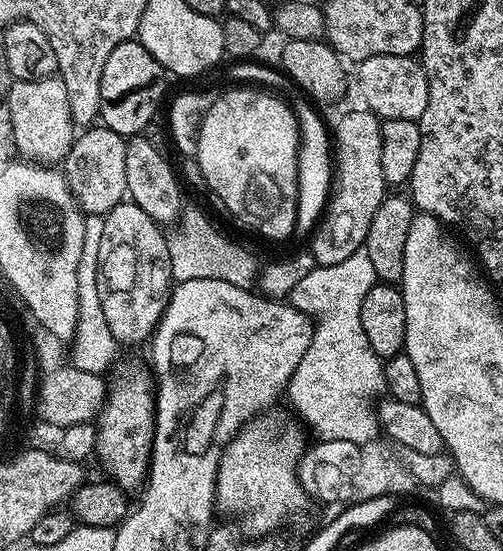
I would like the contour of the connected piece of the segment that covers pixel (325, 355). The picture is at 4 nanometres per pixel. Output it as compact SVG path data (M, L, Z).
M365 247L355 250L335 266L313 267L295 282L288 303L306 316L316 317L311 346L295 366L295 374L287 389L287 400L293 403L296 419L318 441L343 439L360 446L379 436L375 401L385 392L385 370L381 357L371 350L367 334L363 334L361 307L371 286L378 283L371 257Z

